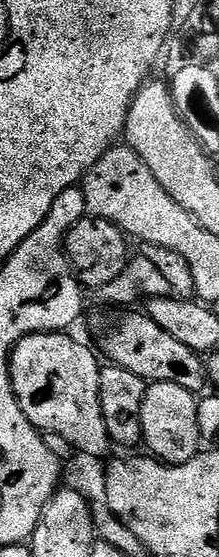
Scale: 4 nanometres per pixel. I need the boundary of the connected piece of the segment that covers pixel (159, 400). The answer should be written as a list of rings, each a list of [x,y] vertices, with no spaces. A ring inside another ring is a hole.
[[[152,382],[148,384],[146,398],[142,402],[142,444],[155,459],[163,464],[185,464],[190,458],[198,455],[202,448],[200,431],[198,430],[197,393],[186,390],[174,382]]]

